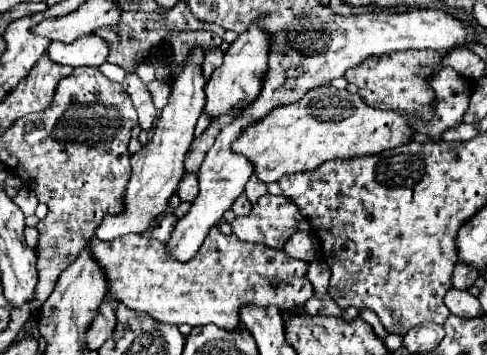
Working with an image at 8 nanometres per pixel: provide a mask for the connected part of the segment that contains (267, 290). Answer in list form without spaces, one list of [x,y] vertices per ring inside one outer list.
[[[212,228],[200,246],[198,254],[190,262],[178,262],[172,256],[164,252],[164,244],[158,240],[150,240],[148,234],[128,234],[110,242],[102,240],[90,240],[88,250],[92,252],[94,260],[100,264],[106,276],[108,292],[106,296],[114,302],[120,302],[136,312],[144,312],[154,320],[160,320],[164,324],[190,324],[190,326],[204,326],[204,324],[216,324],[218,328],[232,330],[238,326],[238,310],[244,304],[274,304],[282,310],[282,314],[294,312],[296,308],[302,308],[304,302],[314,294],[314,288],[306,276],[308,262],[296,260],[286,256],[284,252],[276,252],[264,244],[244,244],[242,240],[236,240],[236,236],[224,236],[218,228]]]

